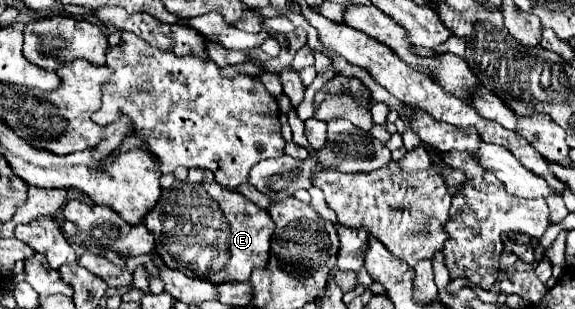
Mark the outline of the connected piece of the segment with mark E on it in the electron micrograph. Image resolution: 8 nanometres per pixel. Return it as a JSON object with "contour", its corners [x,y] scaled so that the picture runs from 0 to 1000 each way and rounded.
{"contour":[[[332,544],[318,589],[304,589],[297,608],[283,615],[270,680],[252,699],[252,731],[270,764],[270,816],[294,867],[343,893],[350,906],[370,906],[370,919],[430,913],[440,867],[461,867],[468,848],[471,764],[478,744],[478,725],[461,680],[443,667],[423,628],[377,595],[370,557],[357,544]]]}

